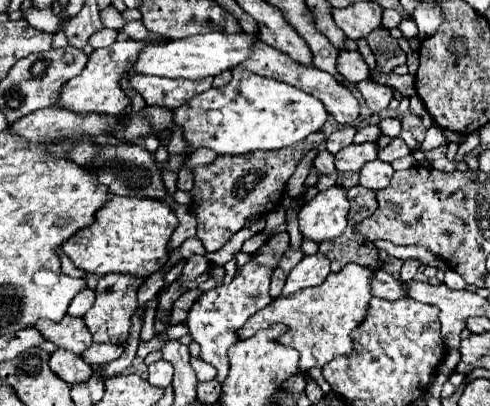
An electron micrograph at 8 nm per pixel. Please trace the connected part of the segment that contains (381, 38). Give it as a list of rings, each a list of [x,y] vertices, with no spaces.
[[[386,28],[372,30],[366,40],[376,56],[376,70],[380,74],[390,74],[396,66],[406,64],[406,52],[398,46],[396,38],[392,38]]]

